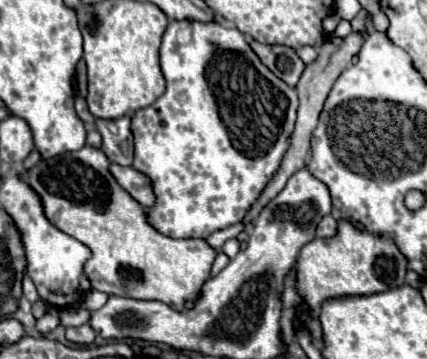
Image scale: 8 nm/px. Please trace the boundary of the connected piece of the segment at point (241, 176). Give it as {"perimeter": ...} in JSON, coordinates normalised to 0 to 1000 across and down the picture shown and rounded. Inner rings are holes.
{"perimeter":[[[443,56],[396,61],[396,72],[382,95],[382,123],[377,123],[377,195],[391,223],[386,262],[372,267],[354,295],[330,301],[307,323],[307,373],[311,373],[311,396],[316,396],[311,468],[349,496],[354,529],[363,540],[363,568],[354,579],[344,579],[344,618],[354,618],[354,630],[363,630],[363,641],[372,641],[377,652],[400,657],[400,663],[485,663],[494,646],[508,646],[508,641],[522,641],[532,630],[564,618],[578,602],[578,591],[588,585],[588,574],[602,563],[607,540],[616,535],[616,518],[625,518],[625,507],[639,496],[644,474],[653,474],[653,451],[663,446],[663,429],[672,423],[686,345],[691,345],[691,312],[700,295],[696,251],[672,240],[663,223],[653,223],[597,156],[597,145],[583,134],[583,123],[574,117],[569,95],[555,78],[532,78],[508,61],[489,61],[489,67],[443,61]]]}

